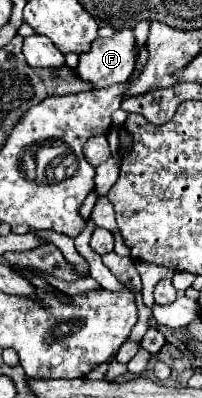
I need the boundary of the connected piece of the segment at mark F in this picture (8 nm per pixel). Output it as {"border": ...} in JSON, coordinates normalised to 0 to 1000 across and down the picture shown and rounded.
{"border":[[[658,70],[579,75],[550,95],[480,95],[460,121],[391,141],[391,166],[371,176],[411,201],[460,206],[470,221],[619,206],[678,156],[668,121]]]}

